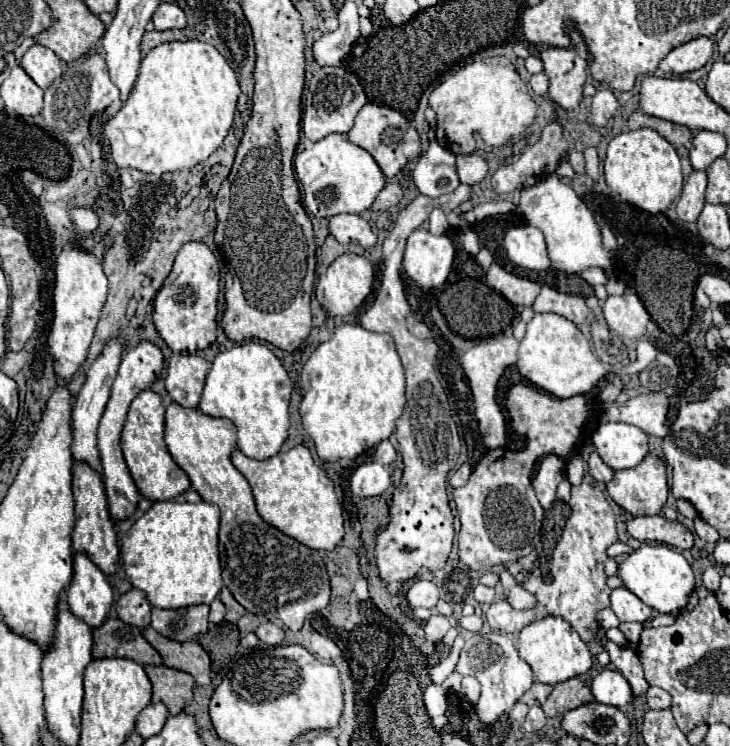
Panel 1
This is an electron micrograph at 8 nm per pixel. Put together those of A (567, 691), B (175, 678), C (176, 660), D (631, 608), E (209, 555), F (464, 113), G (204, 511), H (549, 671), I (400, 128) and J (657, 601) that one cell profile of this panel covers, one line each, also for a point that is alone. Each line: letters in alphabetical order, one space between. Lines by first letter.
A
B
C
D
E G
F
H
I
J

